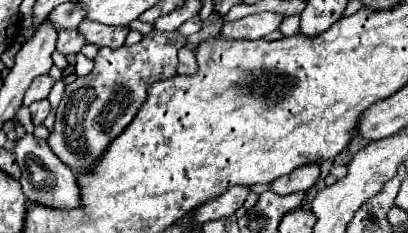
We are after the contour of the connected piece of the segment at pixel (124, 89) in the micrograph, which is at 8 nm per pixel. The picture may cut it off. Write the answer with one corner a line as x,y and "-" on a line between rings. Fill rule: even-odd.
178,30
172,32
150,32
142,42
120,48
100,48
94,58
94,70
88,76
76,78
66,86
62,102
56,112
54,132
48,138
54,154
68,164
74,172
88,172
100,162
110,142
126,130
132,118
146,102
146,90
158,82
176,76
178,50
186,44
186,36

